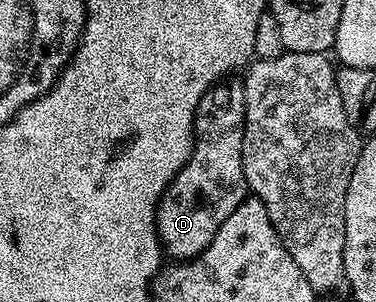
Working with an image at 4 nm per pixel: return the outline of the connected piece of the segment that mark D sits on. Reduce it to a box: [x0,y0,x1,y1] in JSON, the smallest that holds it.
[155,85,249,261]

